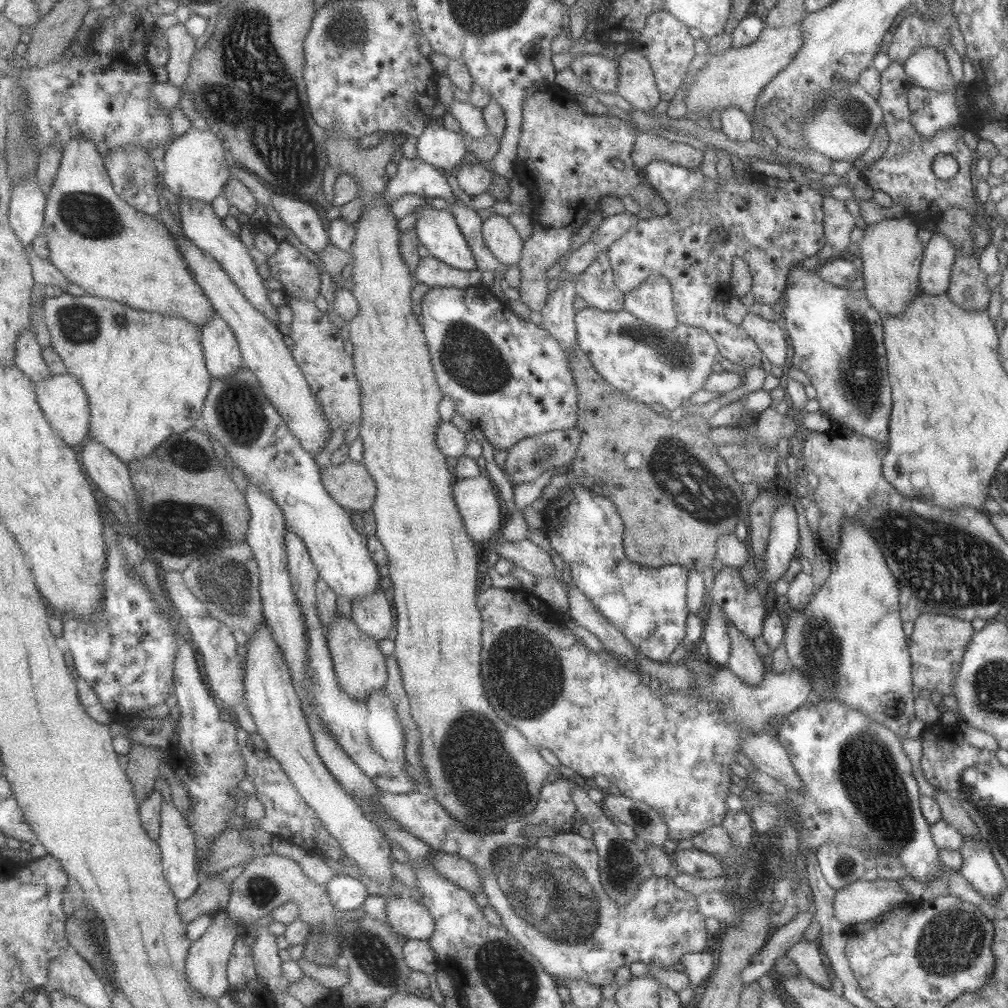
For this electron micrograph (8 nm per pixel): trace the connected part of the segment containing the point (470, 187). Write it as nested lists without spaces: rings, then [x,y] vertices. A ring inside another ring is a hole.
[[[470,158],[457,175],[460,188],[472,198],[485,194],[492,187],[495,172],[488,165]]]

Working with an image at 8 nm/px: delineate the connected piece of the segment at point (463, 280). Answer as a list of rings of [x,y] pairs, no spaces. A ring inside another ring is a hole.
[[[429,255],[423,258],[418,274],[418,282],[423,282],[431,287],[458,287],[470,288],[470,286],[481,285],[484,280],[482,269],[475,271],[456,268],[436,256]]]

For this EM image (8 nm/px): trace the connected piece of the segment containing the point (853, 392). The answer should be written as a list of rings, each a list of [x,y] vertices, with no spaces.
[[[804,262],[792,266],[784,289],[786,295],[780,303],[784,309],[782,316],[786,322],[787,336],[794,348],[792,366],[810,377],[811,384],[817,390],[820,410],[832,416],[836,422],[848,424],[854,433],[887,444],[893,400],[886,372],[883,317],[868,301],[865,289],[840,289],[839,286],[822,280],[817,269],[805,268]]]

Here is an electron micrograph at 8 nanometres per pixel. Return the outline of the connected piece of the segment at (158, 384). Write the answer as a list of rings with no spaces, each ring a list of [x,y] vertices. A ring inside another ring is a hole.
[[[64,292],[60,296],[47,297],[45,301],[45,318],[53,336],[53,346],[60,352],[68,365],[69,372],[74,376],[80,377],[84,386],[88,390],[92,402],[92,430],[91,438],[100,444],[106,444],[108,448],[121,459],[130,462],[140,461],[144,457],[150,457],[156,448],[160,448],[170,436],[182,434],[194,427],[200,427],[204,416],[208,396],[214,382],[214,376],[208,366],[208,360],[203,342],[203,334],[198,326],[183,317],[165,316],[158,312],[145,312],[141,309],[133,308],[128,304],[121,304],[120,300],[110,300],[102,296],[85,294],[83,296],[74,296]]]

